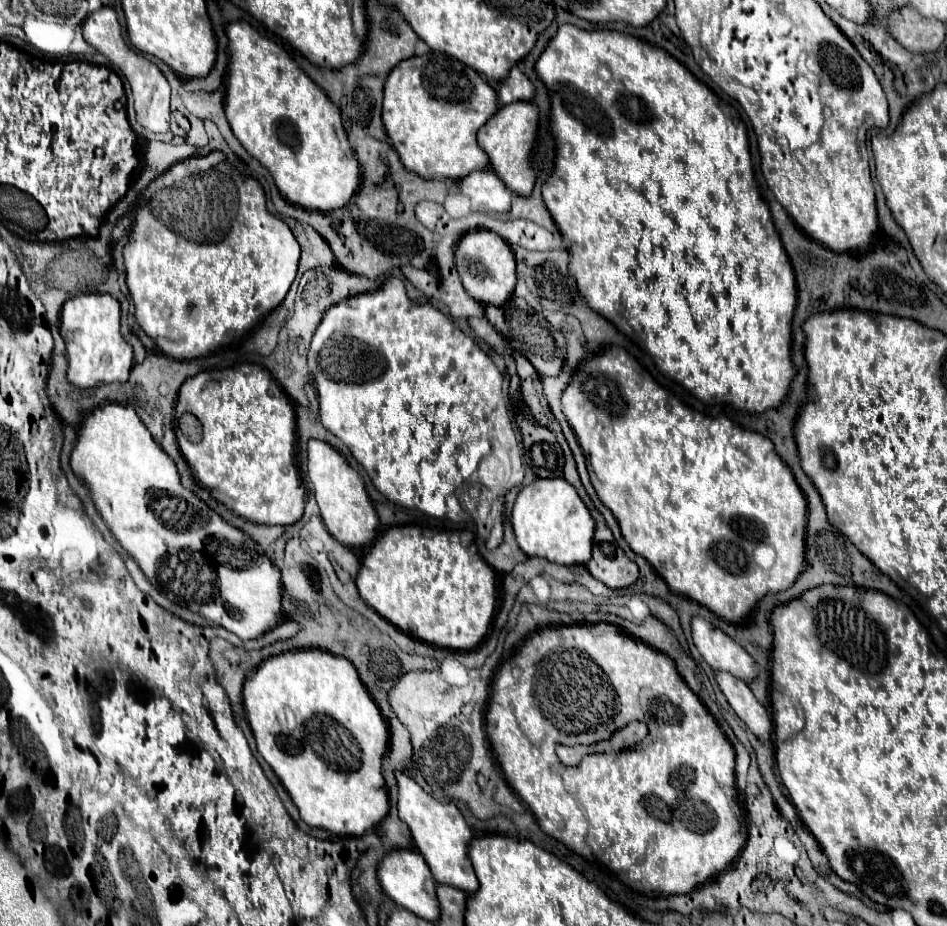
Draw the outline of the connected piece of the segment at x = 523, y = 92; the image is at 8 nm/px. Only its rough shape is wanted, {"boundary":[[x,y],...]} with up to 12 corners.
{"boundary":[[518,66],[498,90],[498,102],[532,100],[534,84]]}

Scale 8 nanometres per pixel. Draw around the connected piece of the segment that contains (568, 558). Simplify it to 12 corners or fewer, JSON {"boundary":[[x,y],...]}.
{"boundary":[[564,478],[524,486],[512,508],[518,546],[586,564],[596,522]]}

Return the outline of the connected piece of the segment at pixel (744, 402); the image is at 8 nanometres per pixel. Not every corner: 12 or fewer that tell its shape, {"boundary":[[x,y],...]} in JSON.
{"boundary":[[558,28],[542,198],[704,402],[788,396],[796,278],[676,58]]}

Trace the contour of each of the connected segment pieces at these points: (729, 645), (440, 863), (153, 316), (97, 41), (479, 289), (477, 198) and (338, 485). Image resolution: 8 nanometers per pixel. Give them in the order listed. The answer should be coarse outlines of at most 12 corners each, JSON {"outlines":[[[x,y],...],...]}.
{"outlines":[[[700,616],[692,640],[714,672],[746,684],[756,680],[754,658]],[[398,772],[398,812],[442,884],[474,894],[472,828]],[[222,152],[138,202],[136,322],[205,357],[284,300],[300,244]],[[114,8],[92,12],[84,40],[128,78],[136,120],[170,130],[170,84],[122,38]],[[490,230],[458,242],[466,292],[502,306],[516,288],[514,252]],[[492,168],[460,180],[474,212],[510,212],[514,192]],[[308,442],[308,476],[328,532],[376,538],[360,474],[328,442]]]}

